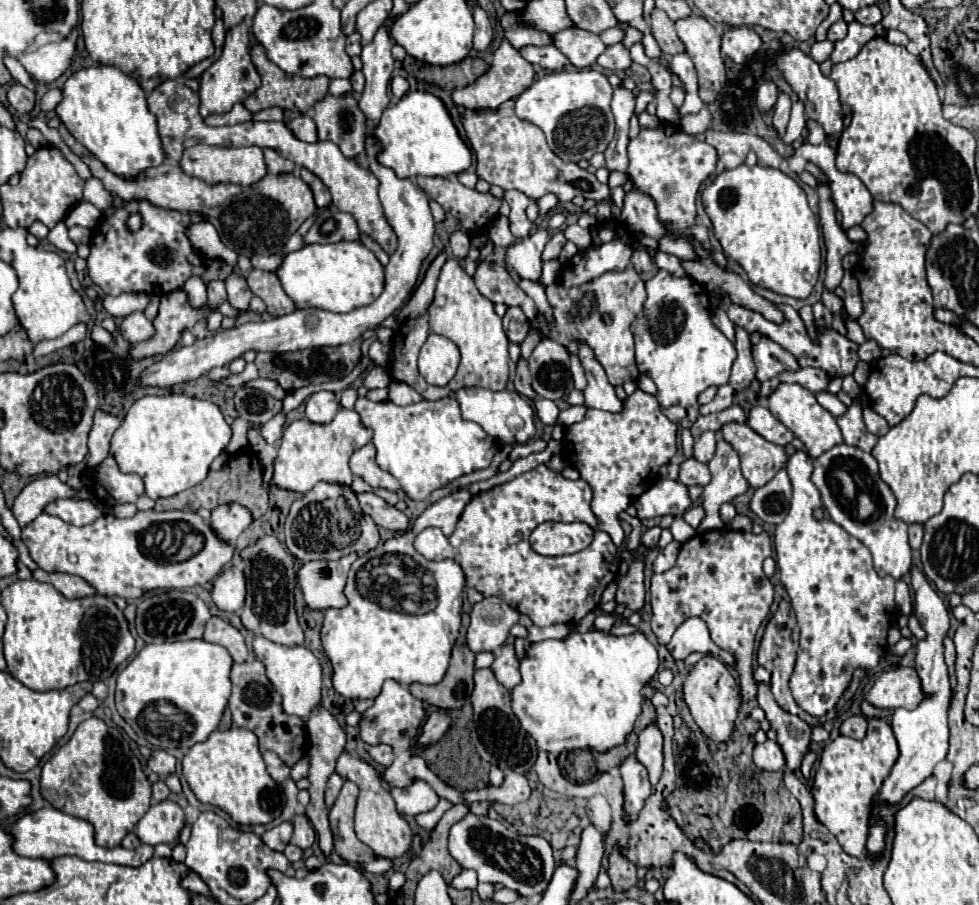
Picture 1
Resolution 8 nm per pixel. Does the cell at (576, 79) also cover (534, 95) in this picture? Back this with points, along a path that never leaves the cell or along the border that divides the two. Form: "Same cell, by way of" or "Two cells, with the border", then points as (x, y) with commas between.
Same cell, by way of (555, 91)

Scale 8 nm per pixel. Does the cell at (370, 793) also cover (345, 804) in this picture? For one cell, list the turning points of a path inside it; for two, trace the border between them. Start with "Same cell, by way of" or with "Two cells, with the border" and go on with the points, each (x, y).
Two cells, with the border (344, 781), (350, 780), (359, 787), (360, 794), (354, 815), (354, 829), (357, 833), (357, 838), (367, 844), (373, 850), (376, 857)

